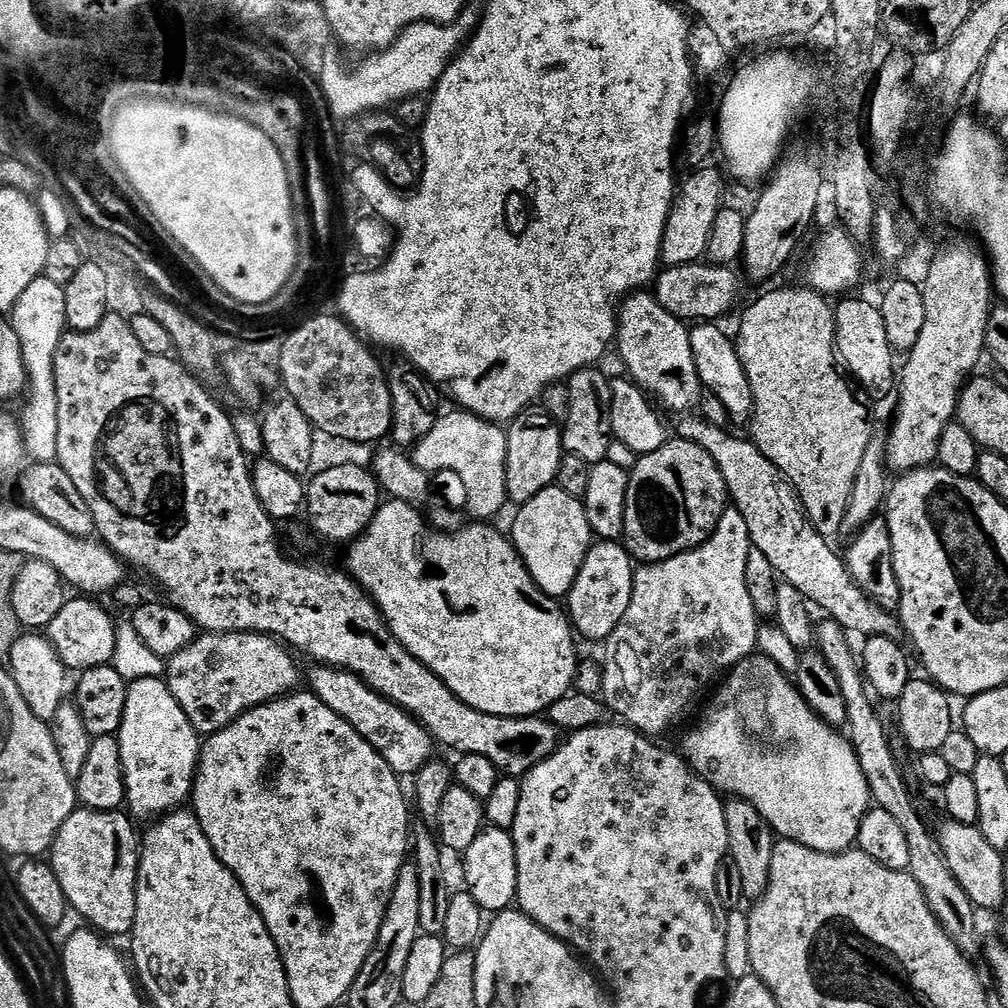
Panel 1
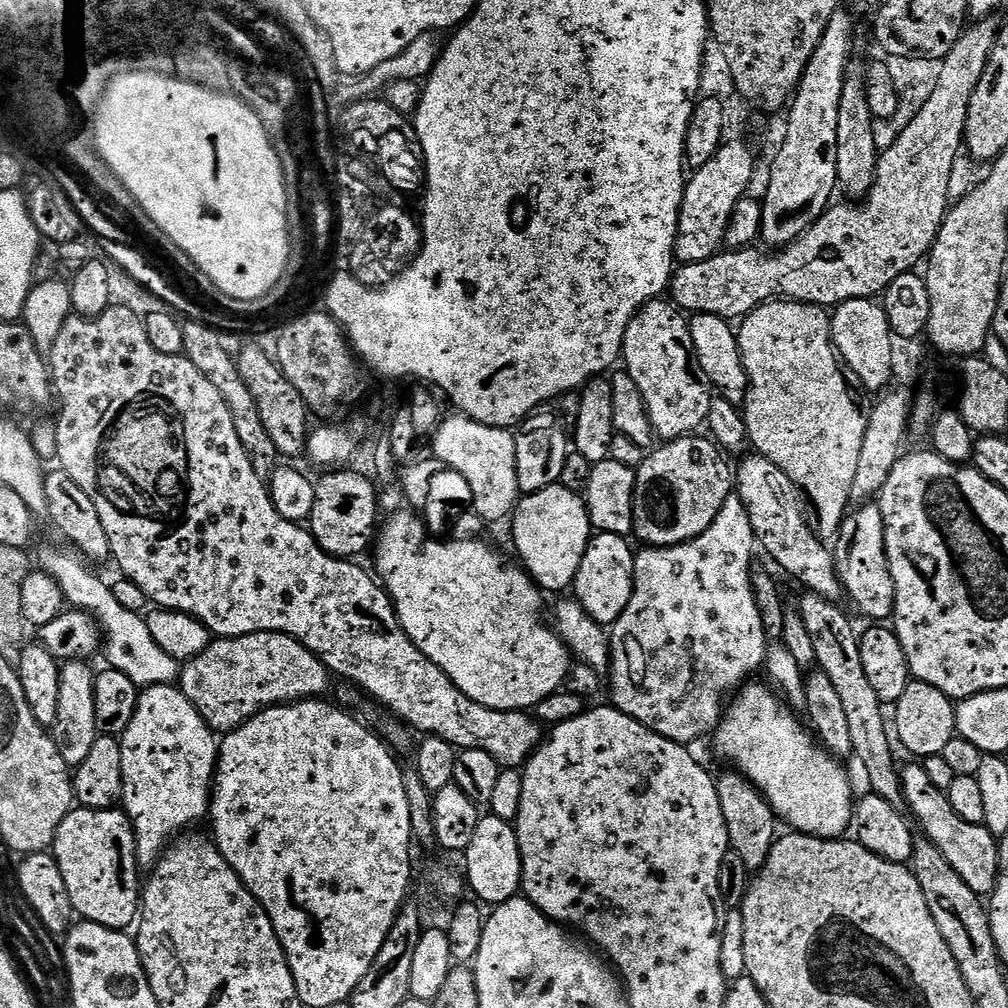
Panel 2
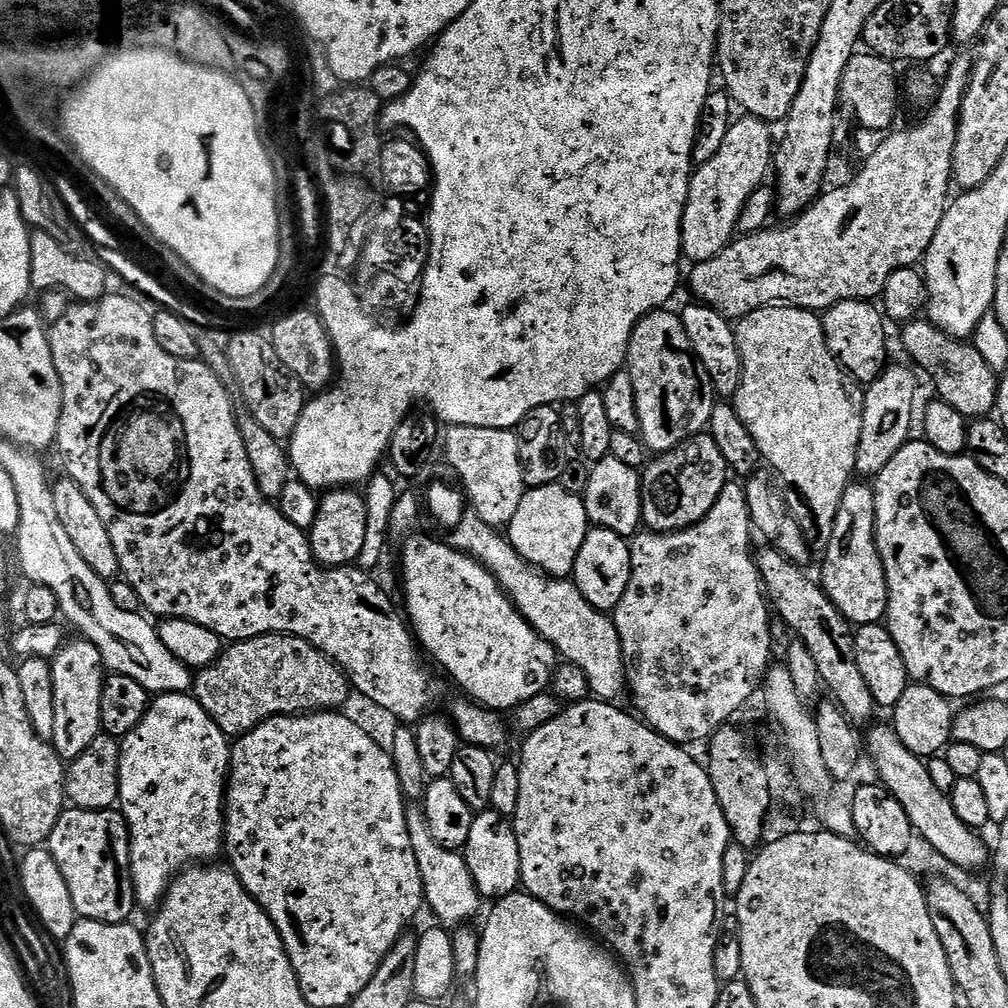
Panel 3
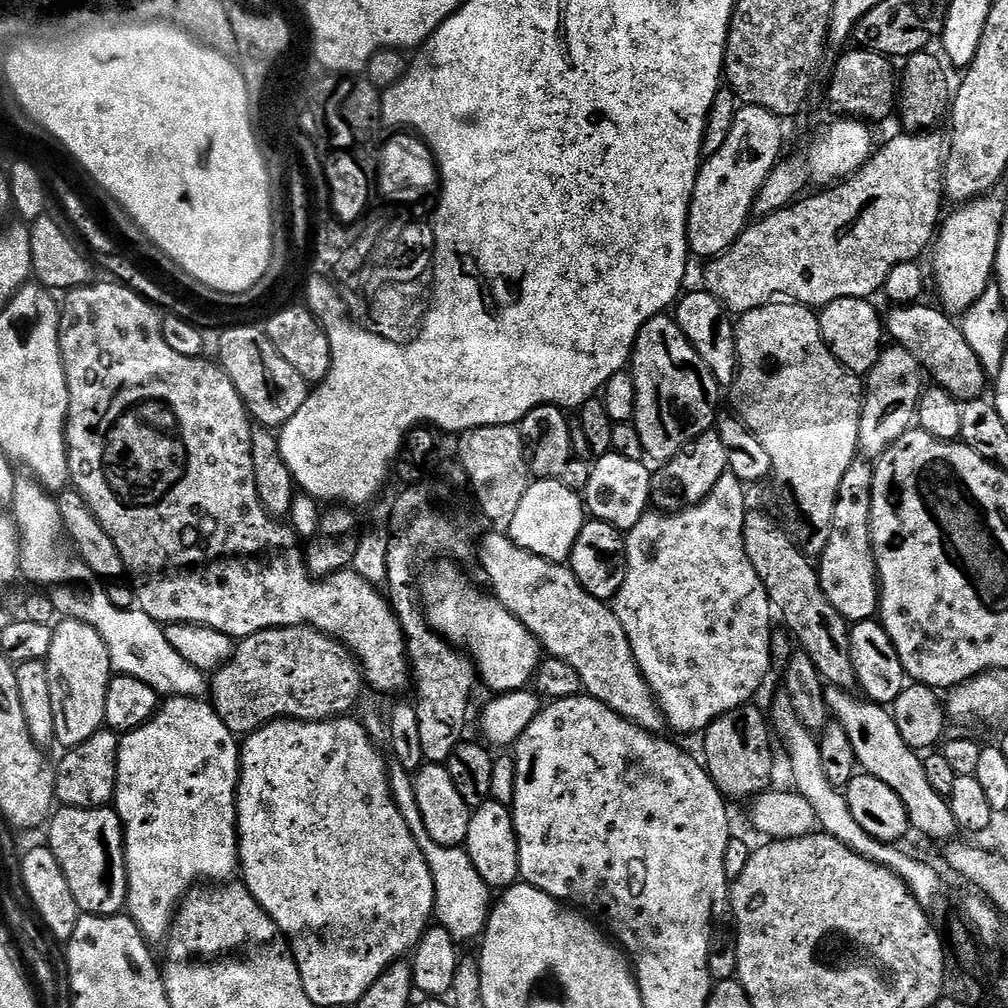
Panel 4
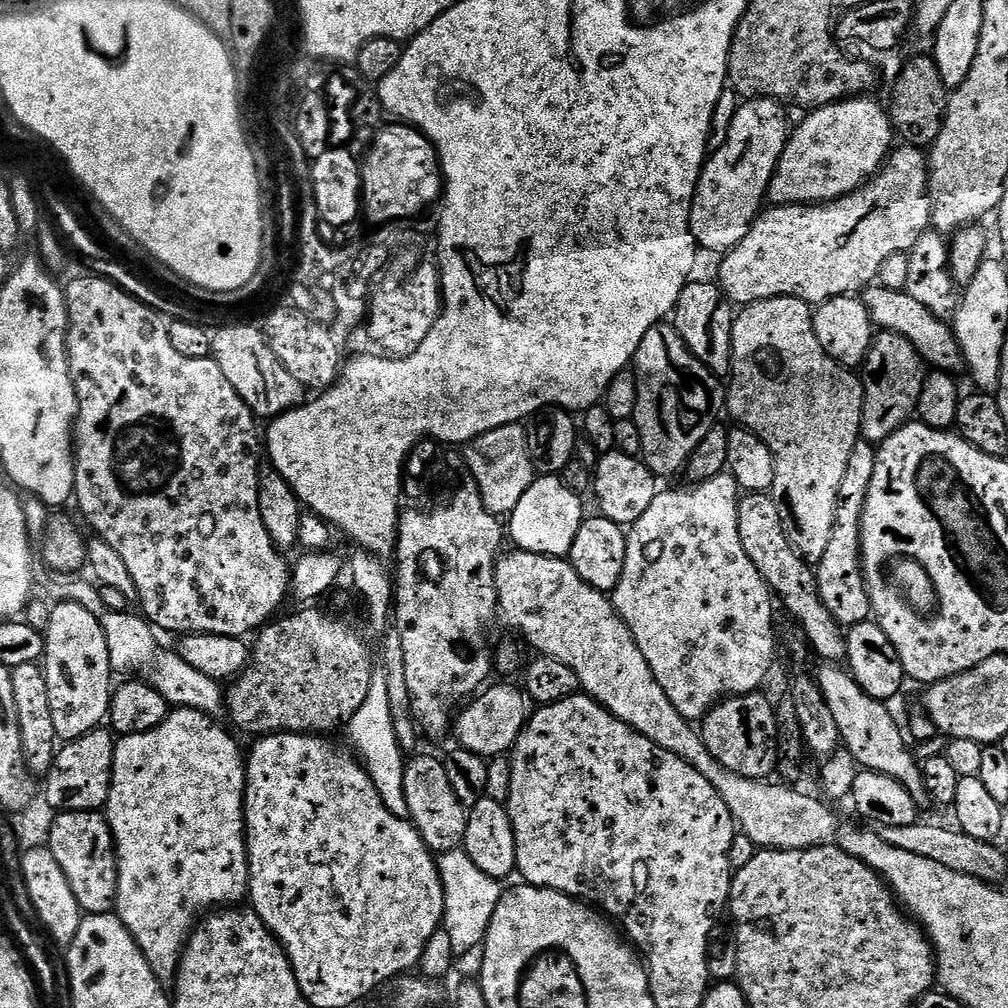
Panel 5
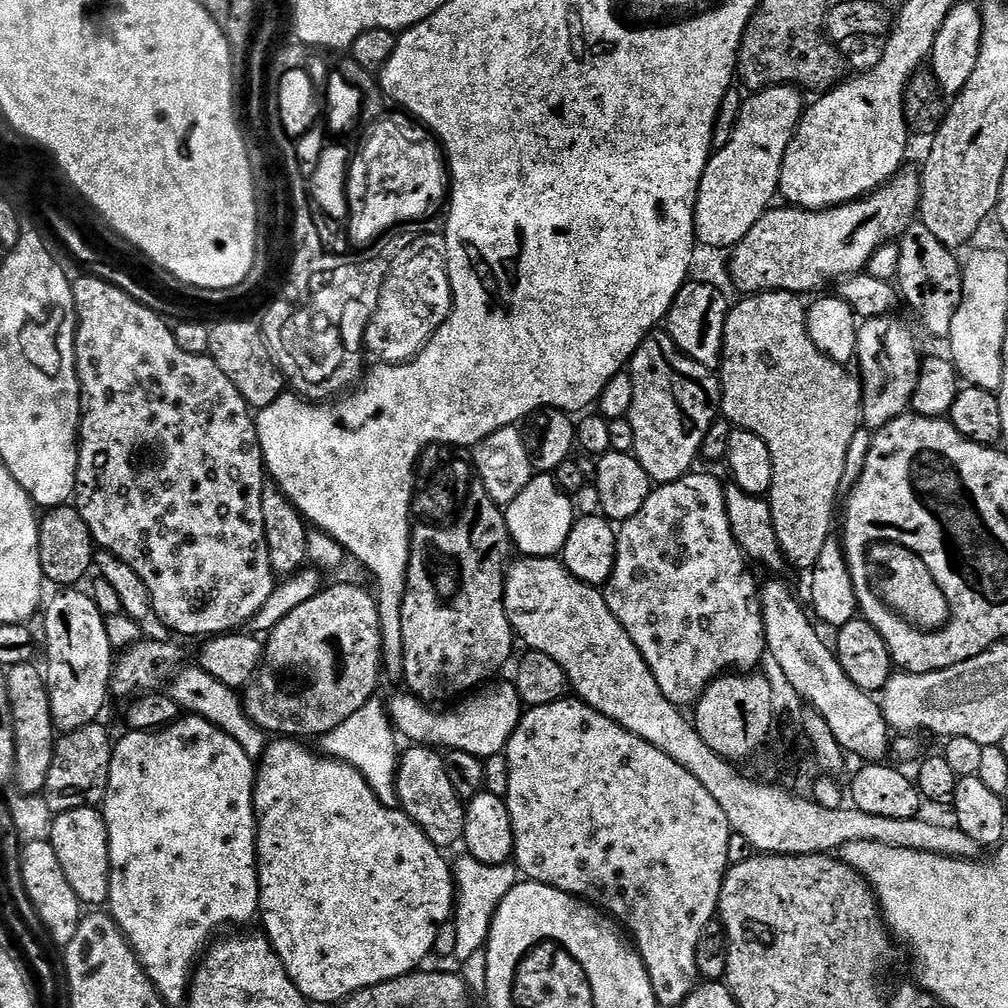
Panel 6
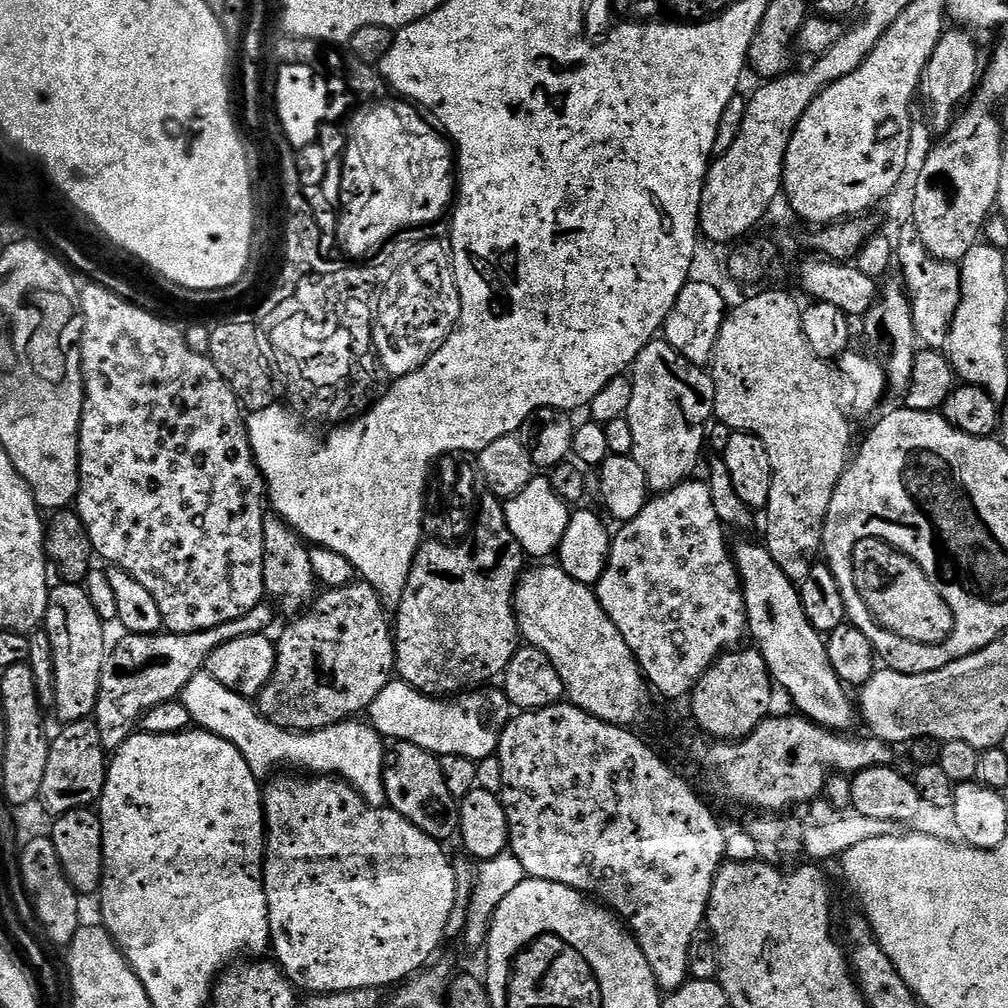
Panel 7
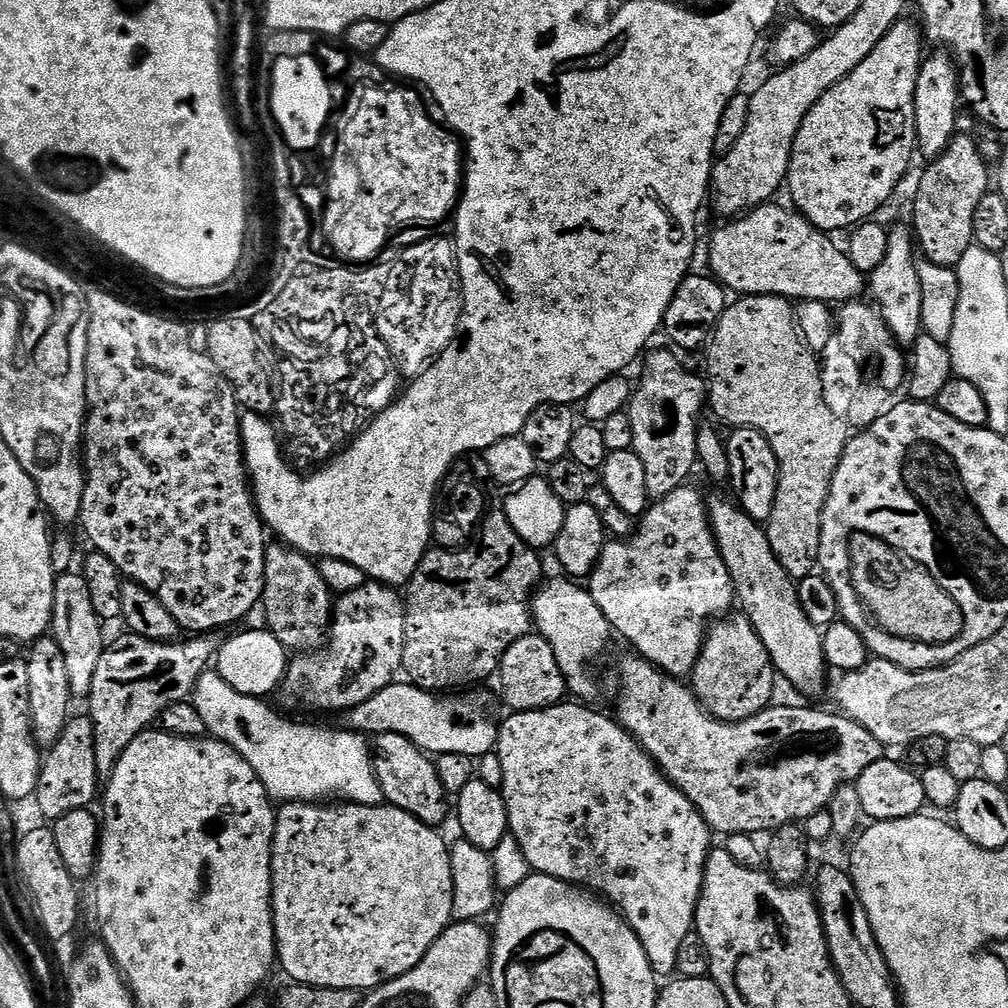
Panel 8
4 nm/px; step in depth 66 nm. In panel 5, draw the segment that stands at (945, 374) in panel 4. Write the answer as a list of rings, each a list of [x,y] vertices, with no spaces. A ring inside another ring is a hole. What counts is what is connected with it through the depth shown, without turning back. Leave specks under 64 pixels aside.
[[[869,286],[864,289],[862,299],[873,325],[885,332],[893,332],[899,336],[904,336],[910,341],[925,365],[949,374],[956,374],[961,371],[962,357],[960,347],[956,341],[956,333],[943,319],[935,317],[922,304],[916,302],[908,292]]]

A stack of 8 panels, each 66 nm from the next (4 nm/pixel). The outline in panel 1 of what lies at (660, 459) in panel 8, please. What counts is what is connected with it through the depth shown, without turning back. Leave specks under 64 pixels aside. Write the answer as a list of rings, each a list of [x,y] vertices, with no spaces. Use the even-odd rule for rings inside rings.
[[[651,291],[632,292],[625,298],[616,321],[614,344],[617,349],[620,347],[620,356],[628,367],[627,375],[635,380],[661,409],[669,408],[672,412],[688,414],[699,405],[704,396],[704,387],[694,364],[689,325],[674,314],[670,314],[670,310],[666,310],[666,306],[657,302]]]

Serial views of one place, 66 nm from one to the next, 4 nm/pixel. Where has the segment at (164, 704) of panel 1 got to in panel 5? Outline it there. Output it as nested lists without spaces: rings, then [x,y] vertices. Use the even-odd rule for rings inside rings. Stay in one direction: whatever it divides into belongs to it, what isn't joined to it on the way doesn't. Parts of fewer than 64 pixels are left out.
[[[173,707],[167,718],[154,730],[131,732],[128,736],[120,736],[114,750],[112,785],[106,805],[106,819],[112,831],[112,840],[116,843],[118,866],[118,894],[114,914],[125,924],[126,930],[133,936],[146,962],[161,982],[175,981],[176,971],[180,969],[180,955],[184,953],[188,937],[192,935],[205,913],[209,910],[223,909],[225,906],[239,905],[243,901],[240,899],[248,896],[248,837],[244,830],[246,756],[243,751],[240,753],[235,738],[226,729],[219,728],[216,722],[213,717],[193,708]]]

